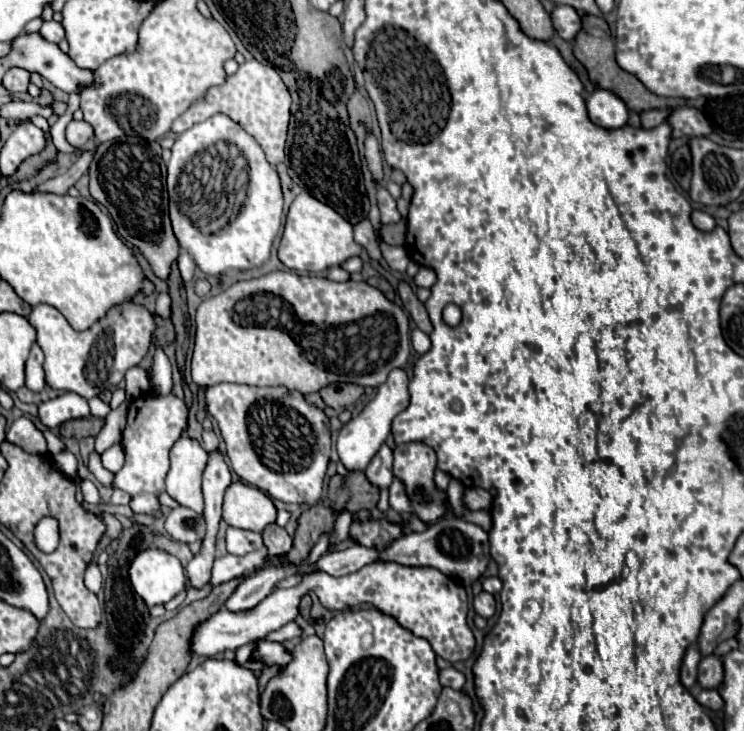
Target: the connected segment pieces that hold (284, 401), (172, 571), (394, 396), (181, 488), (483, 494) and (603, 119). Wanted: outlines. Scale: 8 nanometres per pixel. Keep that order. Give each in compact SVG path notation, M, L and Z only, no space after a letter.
M220 383L220 385L214 385L214 387L206 389L206 407L208 407L208 413L218 421L220 433L222 433L224 443L226 443L226 455L230 459L230 467L242 481L246 481L250 485L256 485L258 489L268 493L272 499L282 501L282 503L314 505L314 503L320 501L322 489L324 489L324 475L326 475L326 467L328 467L328 461L330 461L330 423L328 423L328 417L320 409L316 409L314 405L304 401L302 393L288 391L286 387L250 387L250 385L236 385L236 383Z
M154 547L132 557L128 577L134 591L146 601L146 605L164 605L186 589L182 563L174 555Z
M392 369L392 371L390 371L390 377L386 379L386 383L382 383L382 385L376 389L374 399L372 399L354 419L350 419L350 421L340 429L336 447L338 447L340 461L344 463L346 469L350 469L350 471L356 471L356 469L364 471L364 469L366 469L366 465L370 463L370 459L376 455L376 451L380 449L380 445L386 441L386 437L388 437L388 433L390 433L392 419L394 419L402 409L406 409L406 405L410 405L408 375L406 375L404 369Z
M180 437L170 453L170 471L166 477L166 493L182 507L190 507L196 513L204 509L202 497L202 473L208 461L204 447L190 439Z
M468 489L468 509L478 511L478 509L490 509L493 504L493 497L484 489Z
M596 89L586 99L586 107L590 121L604 129L618 129L628 121L628 109L624 101L606 89Z

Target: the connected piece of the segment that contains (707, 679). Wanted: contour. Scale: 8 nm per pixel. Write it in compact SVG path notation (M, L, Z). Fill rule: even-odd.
M714 653L702 657L700 667L698 667L698 683L704 689L716 689L724 679L724 665L722 659Z

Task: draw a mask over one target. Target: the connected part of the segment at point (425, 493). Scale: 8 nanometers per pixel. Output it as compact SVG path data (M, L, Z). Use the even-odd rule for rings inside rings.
M406 443L394 447L394 475L404 481L408 497L412 501L412 511L426 523L436 523L440 517L448 513L448 505L444 503L446 495L434 487L434 471L436 471L436 453L426 443Z

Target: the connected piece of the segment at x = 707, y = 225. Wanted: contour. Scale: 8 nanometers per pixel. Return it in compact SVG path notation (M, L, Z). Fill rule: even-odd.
M692 211L692 223L700 231L712 231L714 225L716 225L714 219L708 213L704 213L704 211Z

